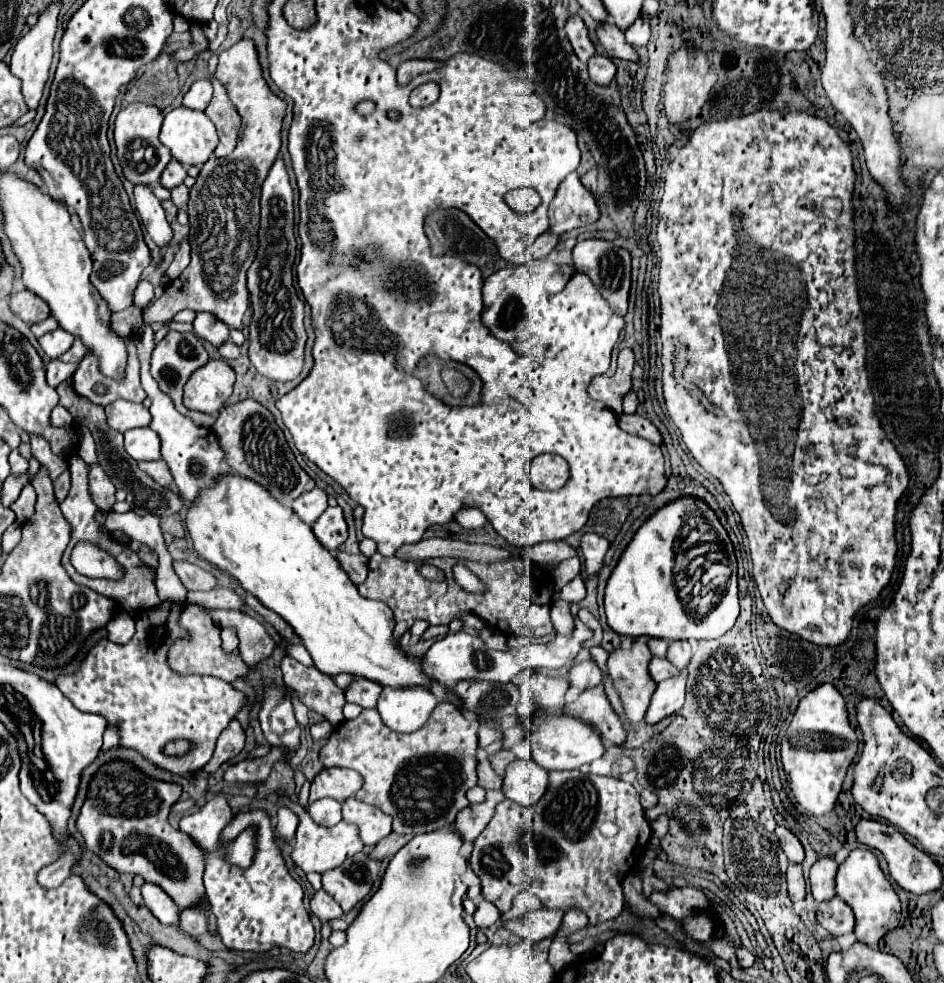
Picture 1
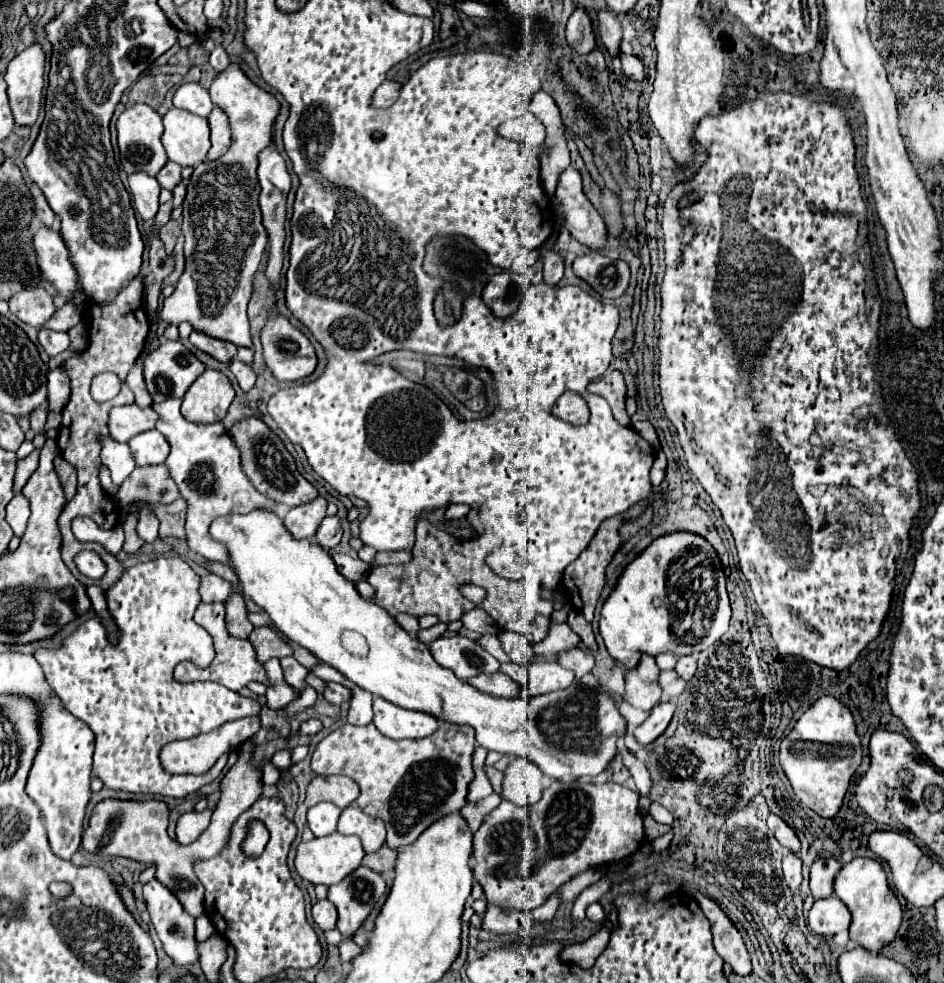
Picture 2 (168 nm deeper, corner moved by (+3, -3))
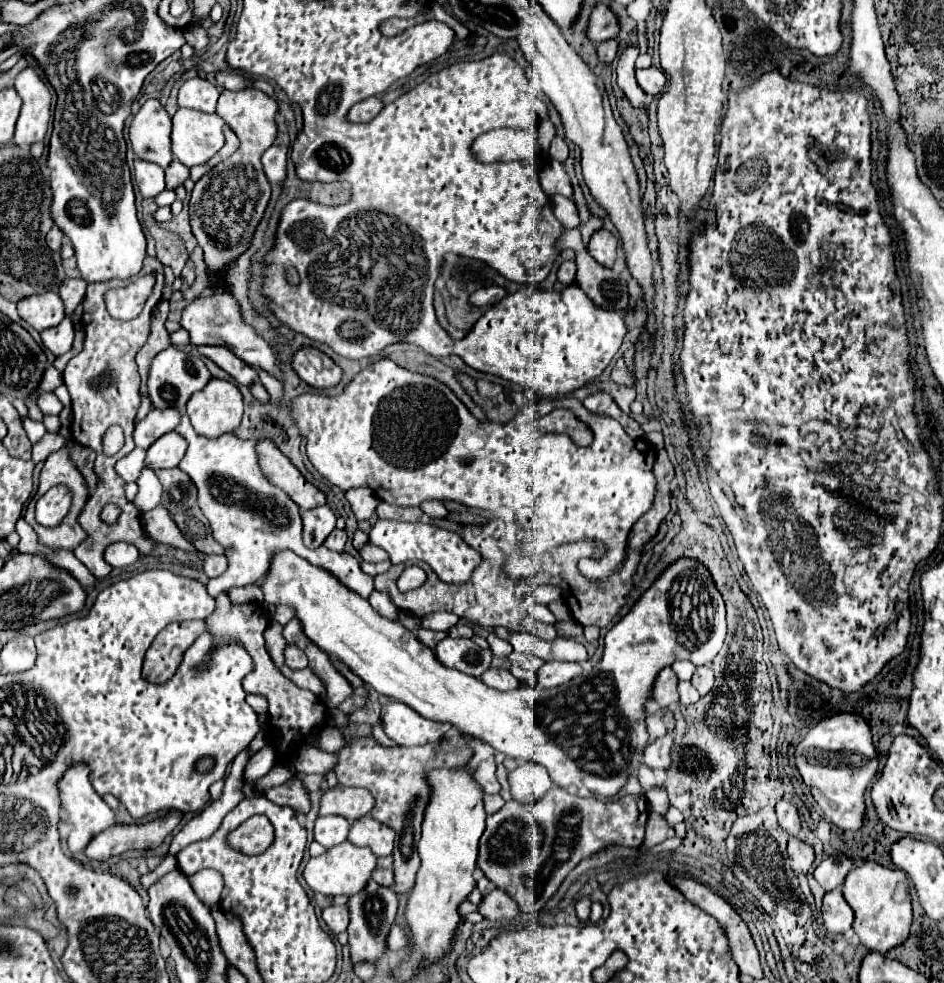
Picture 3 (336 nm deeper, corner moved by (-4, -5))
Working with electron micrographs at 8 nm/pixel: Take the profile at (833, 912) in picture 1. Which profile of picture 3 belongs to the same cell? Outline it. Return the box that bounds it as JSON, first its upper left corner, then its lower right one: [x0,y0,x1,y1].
[821,890,853,934]

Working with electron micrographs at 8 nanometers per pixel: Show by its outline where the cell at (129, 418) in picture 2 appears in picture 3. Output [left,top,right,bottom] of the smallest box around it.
[133,410,181,448]

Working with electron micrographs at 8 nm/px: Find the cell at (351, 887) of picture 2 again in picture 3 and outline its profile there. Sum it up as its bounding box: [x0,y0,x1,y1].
[349,882,397,962]

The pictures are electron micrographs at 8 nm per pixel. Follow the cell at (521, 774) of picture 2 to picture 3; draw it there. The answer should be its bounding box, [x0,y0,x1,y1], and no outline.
[509,762,551,804]

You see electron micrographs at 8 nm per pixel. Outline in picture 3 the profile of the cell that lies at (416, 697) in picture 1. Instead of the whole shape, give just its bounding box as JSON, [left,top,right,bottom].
[381,700,451,746]

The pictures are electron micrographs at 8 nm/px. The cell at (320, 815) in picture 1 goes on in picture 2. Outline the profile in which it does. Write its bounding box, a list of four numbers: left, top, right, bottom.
[308,802,340,836]

